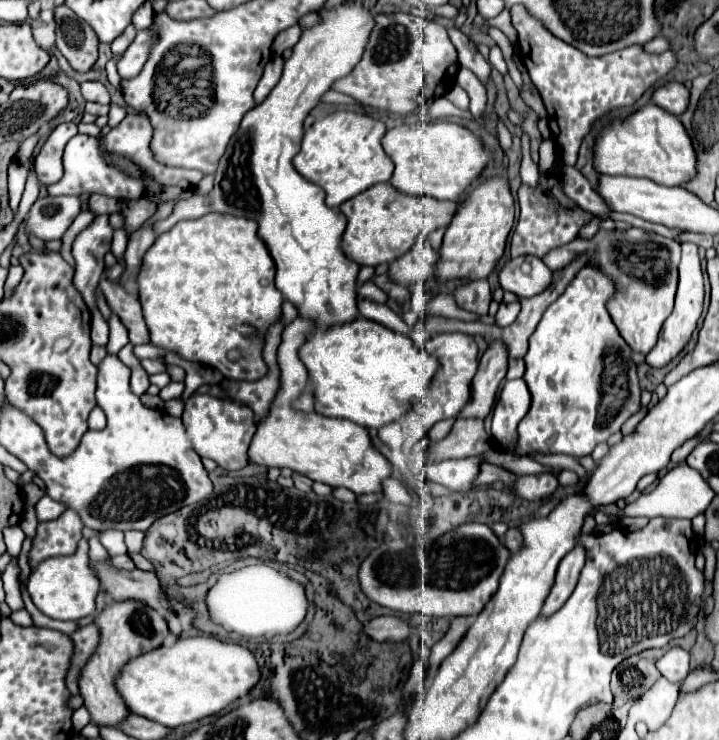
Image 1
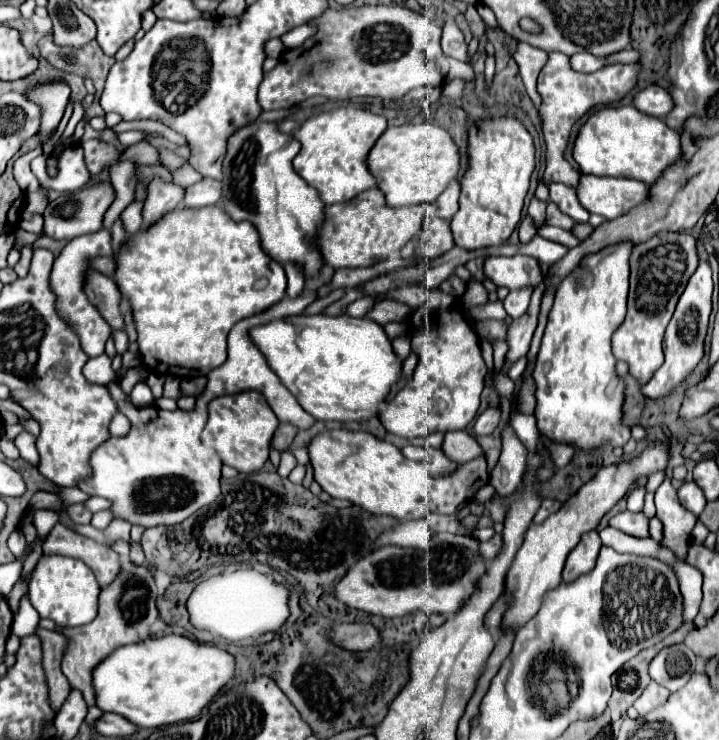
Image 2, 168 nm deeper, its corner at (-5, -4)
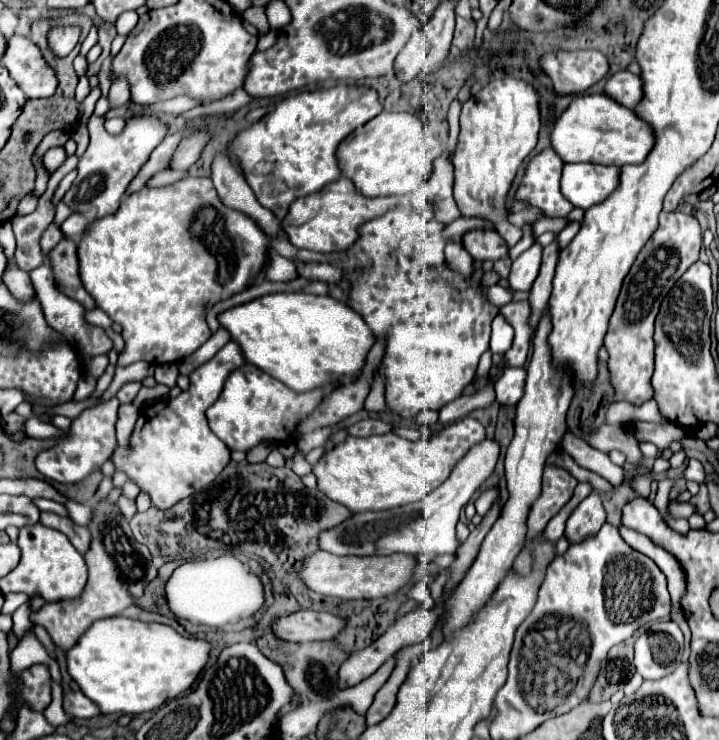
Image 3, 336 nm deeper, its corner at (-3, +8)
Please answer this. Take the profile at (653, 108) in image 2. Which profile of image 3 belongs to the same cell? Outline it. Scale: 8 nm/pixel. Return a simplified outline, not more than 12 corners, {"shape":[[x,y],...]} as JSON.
{"shape":[[629,70],[613,74],[605,94],[627,108],[643,96],[641,76]]}

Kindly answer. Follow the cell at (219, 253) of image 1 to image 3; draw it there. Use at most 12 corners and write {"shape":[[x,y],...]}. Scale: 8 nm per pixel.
{"shape":[[211,178],[127,196],[79,242],[117,366],[181,362],[267,264]]}

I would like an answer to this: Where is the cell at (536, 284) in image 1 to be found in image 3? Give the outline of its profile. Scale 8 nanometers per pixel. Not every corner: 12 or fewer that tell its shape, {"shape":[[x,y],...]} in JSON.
{"shape":[[497,232],[463,234],[465,250],[479,262],[509,258]]}

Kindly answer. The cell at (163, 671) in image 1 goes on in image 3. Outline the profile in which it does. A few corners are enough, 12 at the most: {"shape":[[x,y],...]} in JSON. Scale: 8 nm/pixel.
{"shape":[[97,620],[67,672],[103,714],[189,692],[211,644],[173,626]]}

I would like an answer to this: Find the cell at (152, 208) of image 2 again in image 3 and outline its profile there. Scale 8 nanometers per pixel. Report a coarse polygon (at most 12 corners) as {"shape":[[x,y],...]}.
{"shape":[[205,132],[185,136],[169,160],[169,170],[193,166]]}

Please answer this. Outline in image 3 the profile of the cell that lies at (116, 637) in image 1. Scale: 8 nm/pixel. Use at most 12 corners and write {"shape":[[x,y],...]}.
{"shape":[[95,504],[81,598],[31,614],[63,652],[157,578],[117,506]]}

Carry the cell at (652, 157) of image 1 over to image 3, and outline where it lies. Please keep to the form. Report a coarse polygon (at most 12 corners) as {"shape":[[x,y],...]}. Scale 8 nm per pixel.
{"shape":[[607,94],[575,98],[551,144],[563,162],[641,164],[653,128]]}

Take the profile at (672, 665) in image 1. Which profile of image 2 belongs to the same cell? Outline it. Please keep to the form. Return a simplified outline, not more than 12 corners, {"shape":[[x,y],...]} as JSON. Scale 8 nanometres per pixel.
{"shape":[[685,644],[663,648],[649,662],[653,682],[677,692],[695,670]]}

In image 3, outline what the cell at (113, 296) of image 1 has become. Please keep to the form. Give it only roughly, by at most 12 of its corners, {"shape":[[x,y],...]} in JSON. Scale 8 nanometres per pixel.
{"shape":[[63,238],[49,262],[59,290],[87,310],[97,304],[79,278],[77,244]]}

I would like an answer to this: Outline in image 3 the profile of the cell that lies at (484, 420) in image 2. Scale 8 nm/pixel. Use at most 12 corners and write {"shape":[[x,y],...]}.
{"shape":[[507,368],[495,384],[499,404],[517,404],[523,396],[525,370]]}

